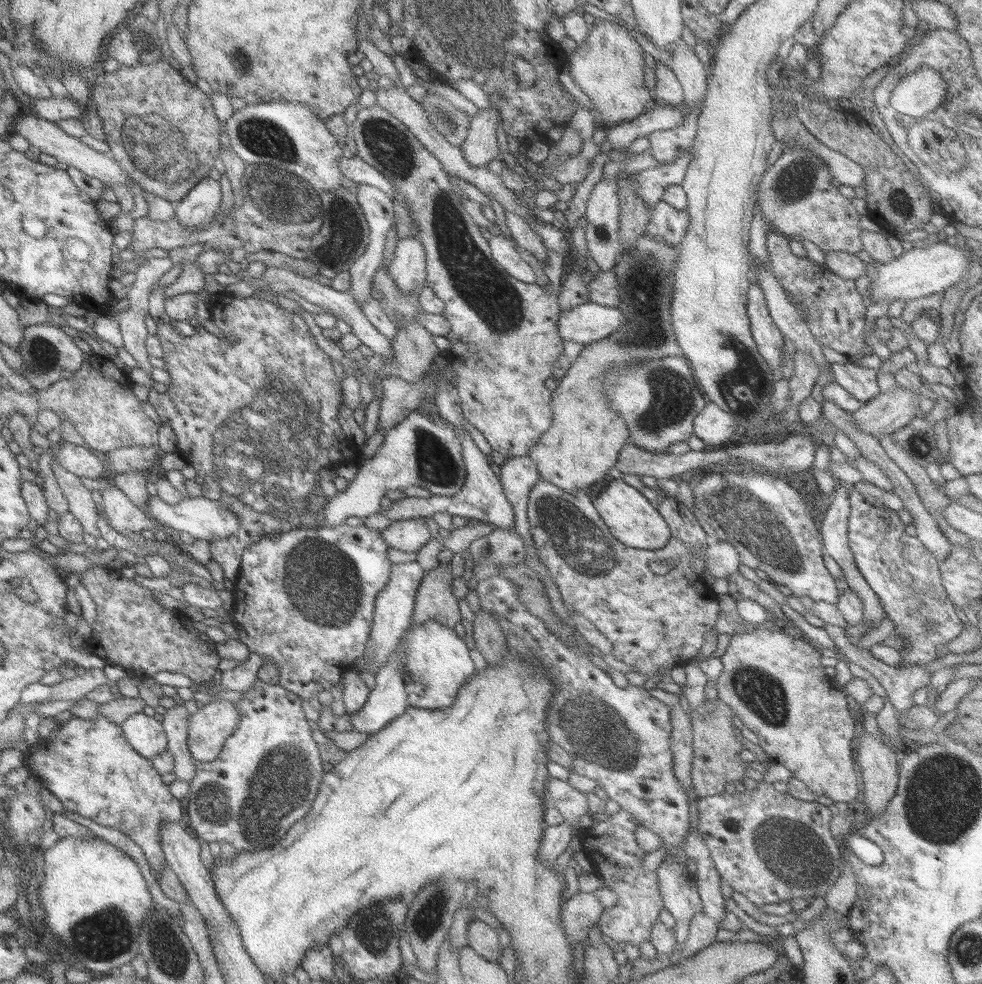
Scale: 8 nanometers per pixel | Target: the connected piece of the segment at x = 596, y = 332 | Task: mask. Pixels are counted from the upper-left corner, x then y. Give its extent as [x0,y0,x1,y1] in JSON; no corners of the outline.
[556,302,623,345]

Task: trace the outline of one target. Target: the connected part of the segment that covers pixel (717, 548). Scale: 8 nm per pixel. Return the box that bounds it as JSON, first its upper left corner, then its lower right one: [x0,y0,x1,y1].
[704,541,740,579]

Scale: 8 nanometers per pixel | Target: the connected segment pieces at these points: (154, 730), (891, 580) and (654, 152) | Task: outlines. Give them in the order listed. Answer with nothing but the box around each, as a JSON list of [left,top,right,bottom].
[[119,712,166,761],[848,486,963,666],[646,113,696,163]]

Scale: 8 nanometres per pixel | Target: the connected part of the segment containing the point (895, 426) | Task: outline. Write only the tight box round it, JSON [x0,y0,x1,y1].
[851,383,917,439]

